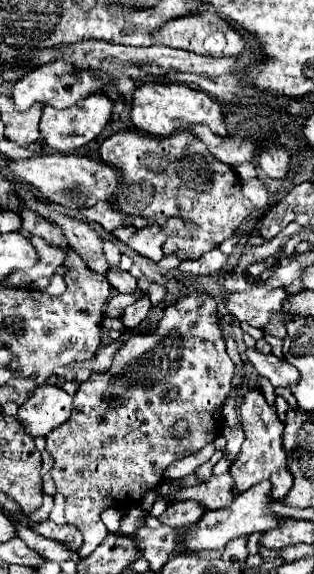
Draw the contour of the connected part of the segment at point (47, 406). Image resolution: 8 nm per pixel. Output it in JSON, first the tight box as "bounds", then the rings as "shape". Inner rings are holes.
{"bounds":[16,383,72,437],"shape":[[[46,383],[36,389],[34,395],[20,405],[16,419],[30,437],[46,437],[52,429],[64,423],[72,411],[72,395]]]}

